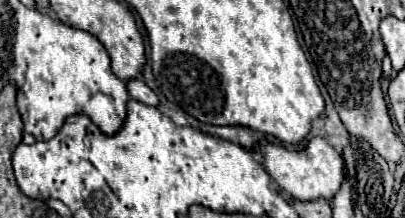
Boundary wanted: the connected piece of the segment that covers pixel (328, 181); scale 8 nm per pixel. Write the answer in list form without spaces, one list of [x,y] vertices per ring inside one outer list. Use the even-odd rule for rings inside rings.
[[[312,137],[308,141],[308,145],[302,147],[300,151],[286,149],[278,143],[270,143],[264,139],[258,143],[256,153],[262,155],[262,165],[268,171],[268,175],[272,177],[272,181],[280,187],[280,191],[284,191],[286,195],[290,195],[298,201],[314,201],[320,197],[332,199],[344,179],[342,155],[320,137]]]

